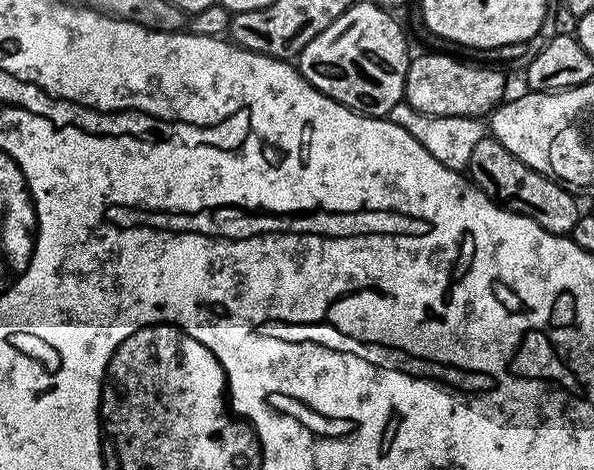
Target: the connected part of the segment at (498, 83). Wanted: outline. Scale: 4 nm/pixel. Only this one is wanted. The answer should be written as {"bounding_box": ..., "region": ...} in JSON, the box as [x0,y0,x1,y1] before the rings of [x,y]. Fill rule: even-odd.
{"bounding_box":[403,54,505,118],"region":[[[420,54],[411,59],[406,72],[403,101],[423,114],[443,118],[480,118],[505,101],[504,74],[488,64],[462,62],[448,54]]]}

